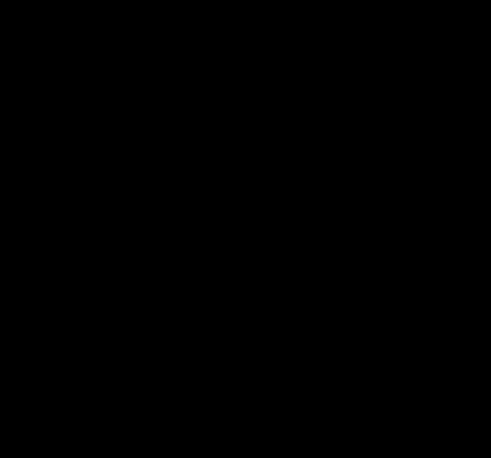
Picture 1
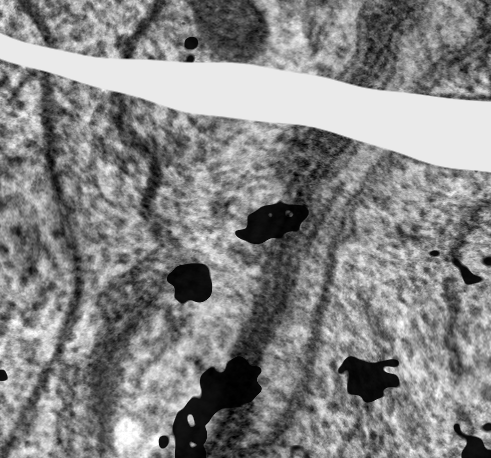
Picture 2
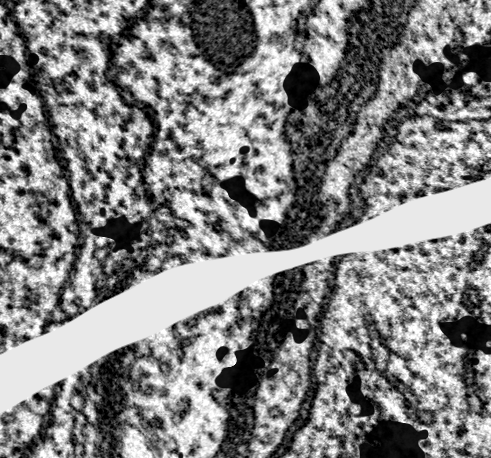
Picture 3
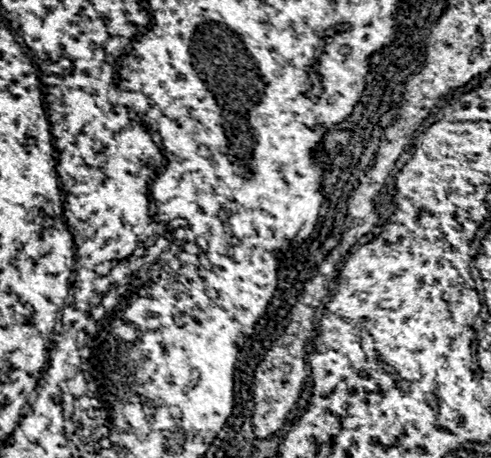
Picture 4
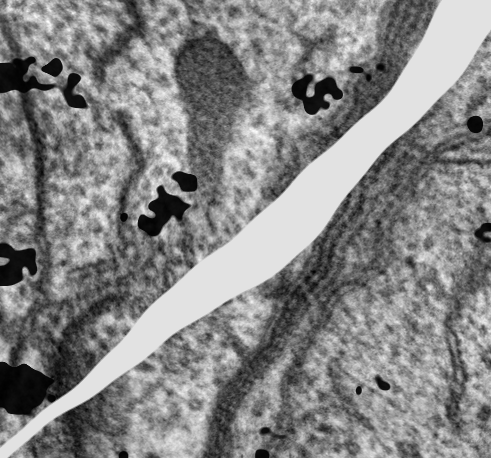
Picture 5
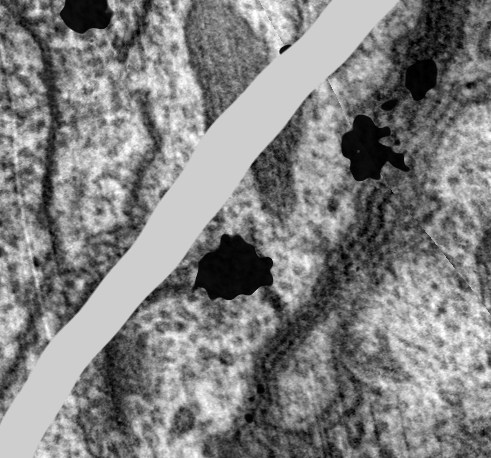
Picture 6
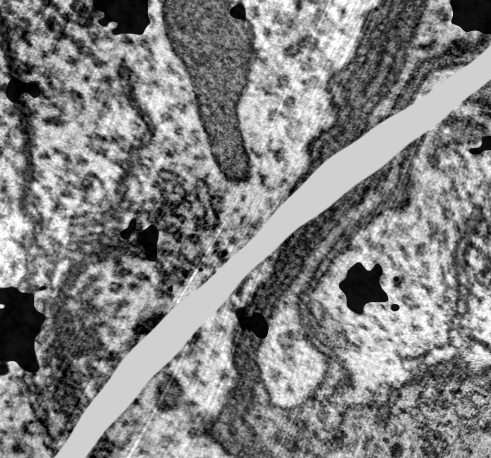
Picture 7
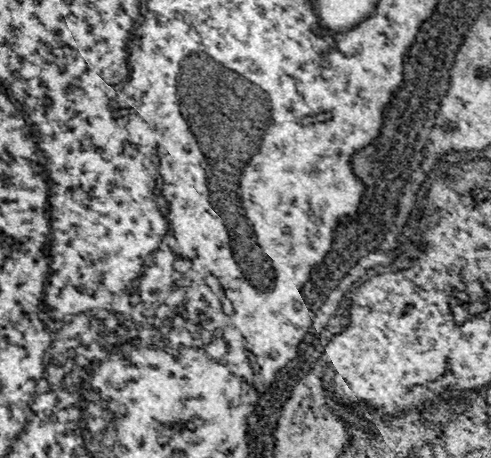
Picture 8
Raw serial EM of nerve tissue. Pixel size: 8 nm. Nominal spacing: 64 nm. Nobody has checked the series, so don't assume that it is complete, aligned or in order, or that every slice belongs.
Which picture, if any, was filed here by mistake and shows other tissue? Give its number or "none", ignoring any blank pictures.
none

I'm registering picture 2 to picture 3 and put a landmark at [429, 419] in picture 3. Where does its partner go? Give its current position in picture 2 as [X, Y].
[423, 439]

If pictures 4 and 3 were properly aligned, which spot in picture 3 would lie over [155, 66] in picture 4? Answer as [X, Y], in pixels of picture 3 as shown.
[153, 50]

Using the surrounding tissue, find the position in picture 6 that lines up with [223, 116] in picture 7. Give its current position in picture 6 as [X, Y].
[277, 165]

